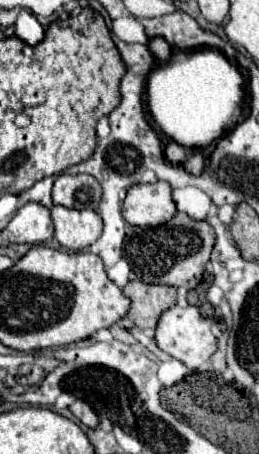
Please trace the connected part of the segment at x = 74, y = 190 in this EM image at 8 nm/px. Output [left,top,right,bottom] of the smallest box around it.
[52,174,102,210]

